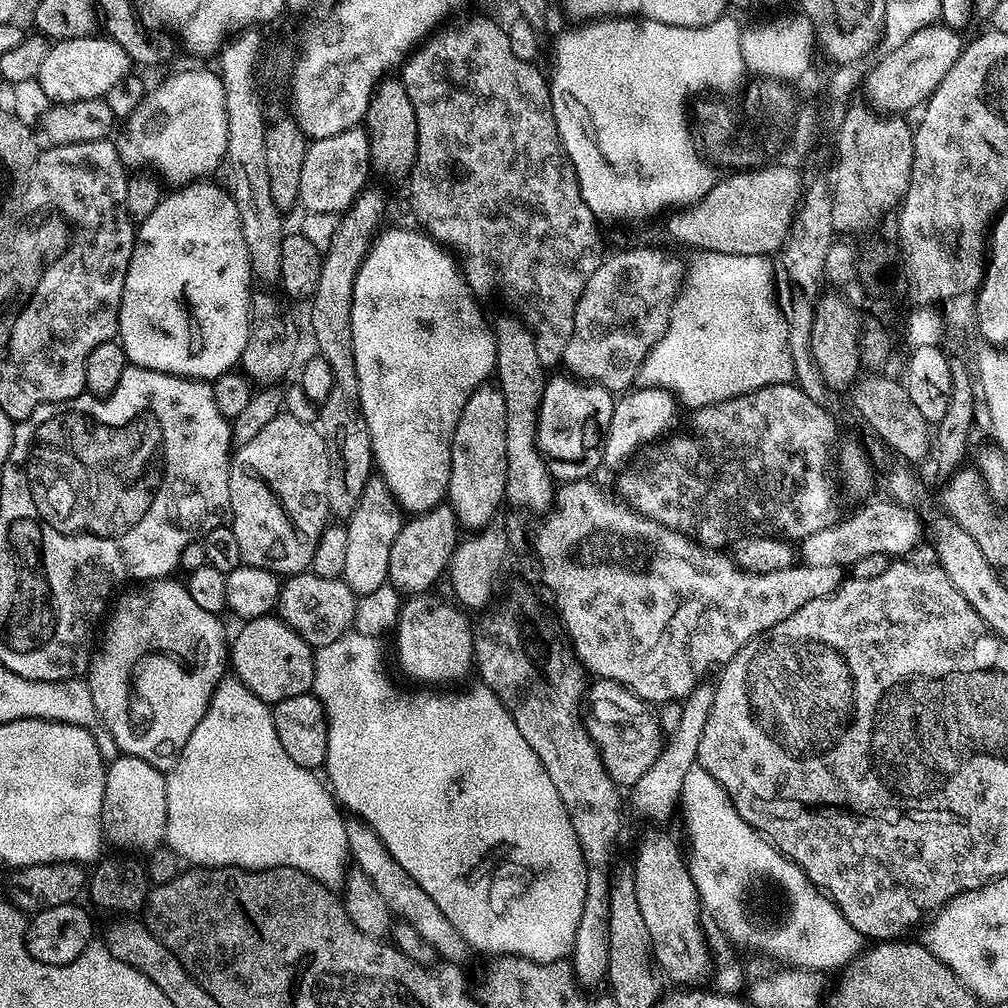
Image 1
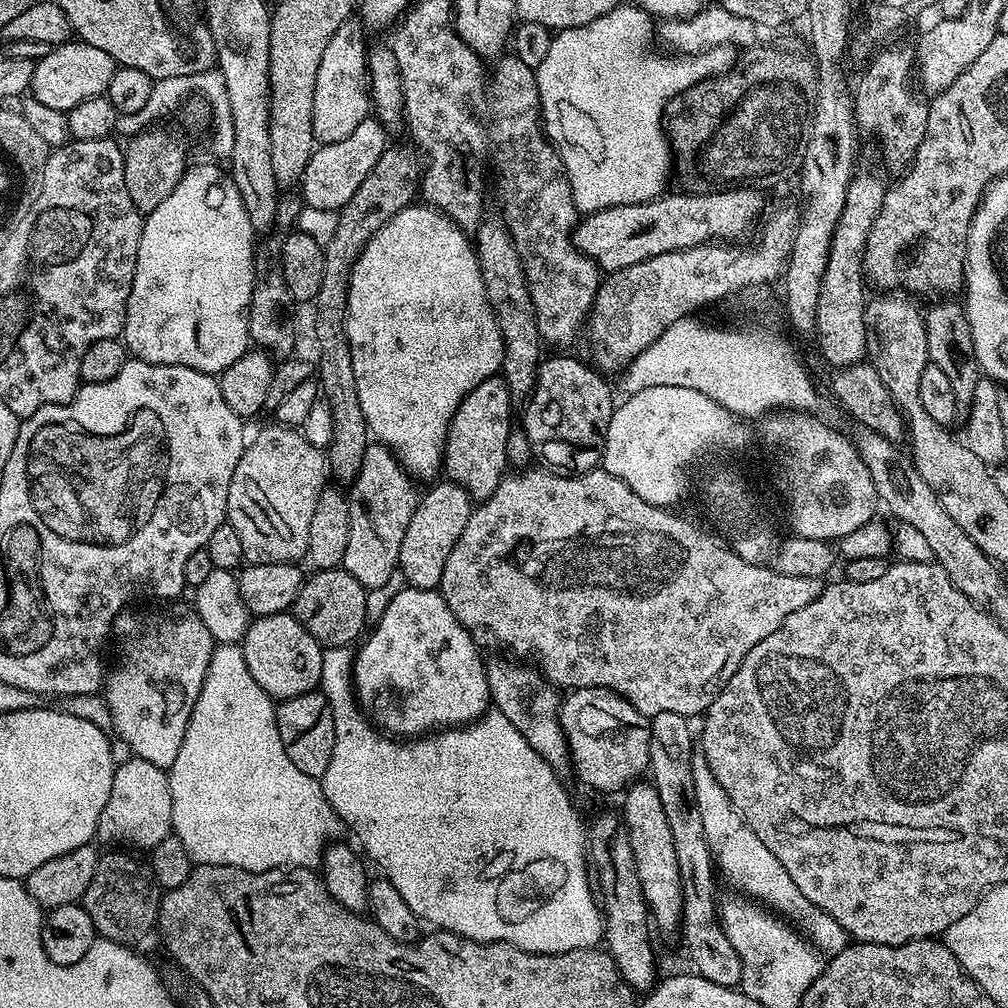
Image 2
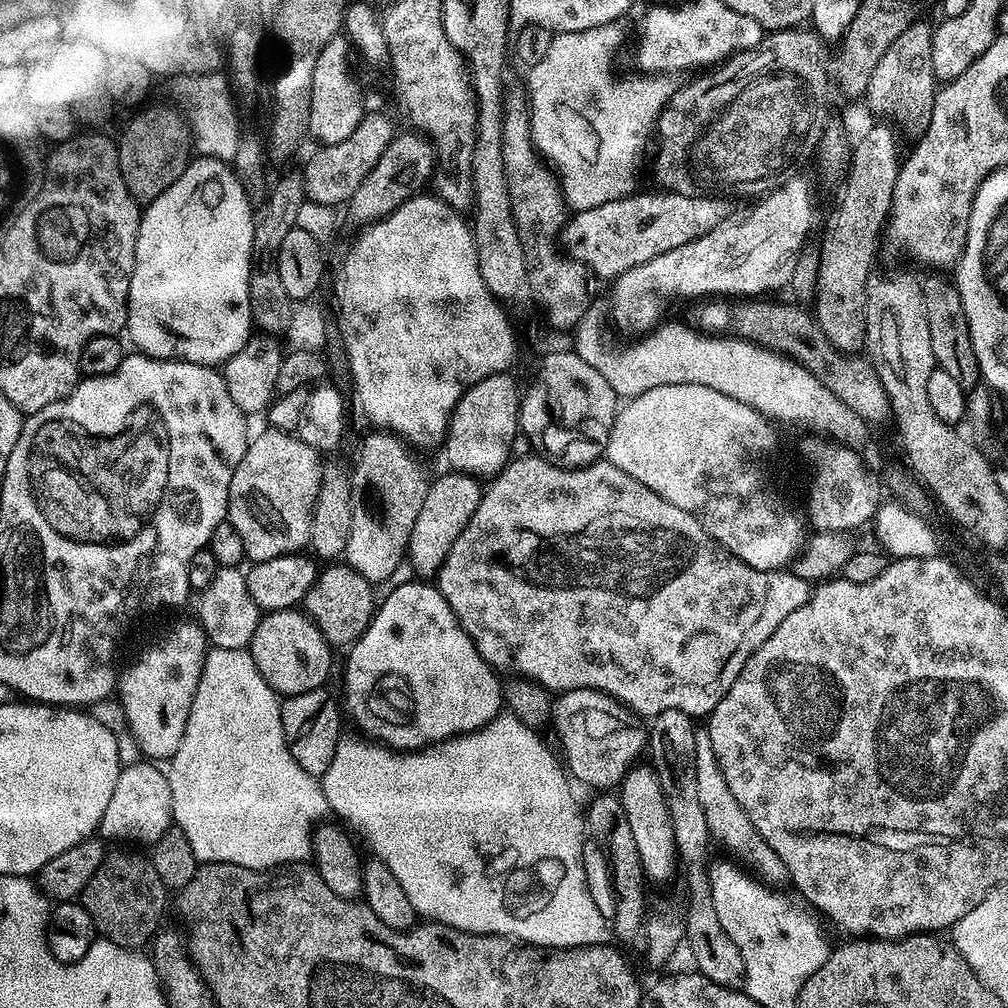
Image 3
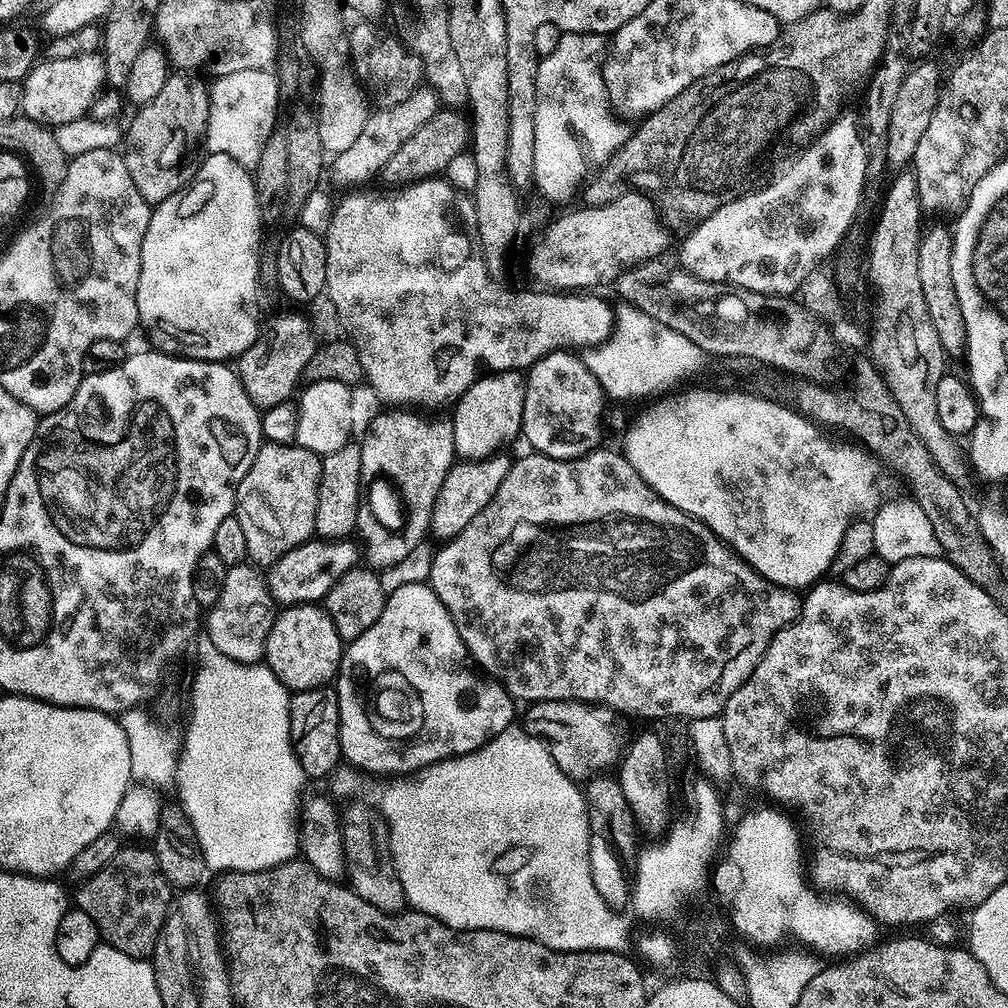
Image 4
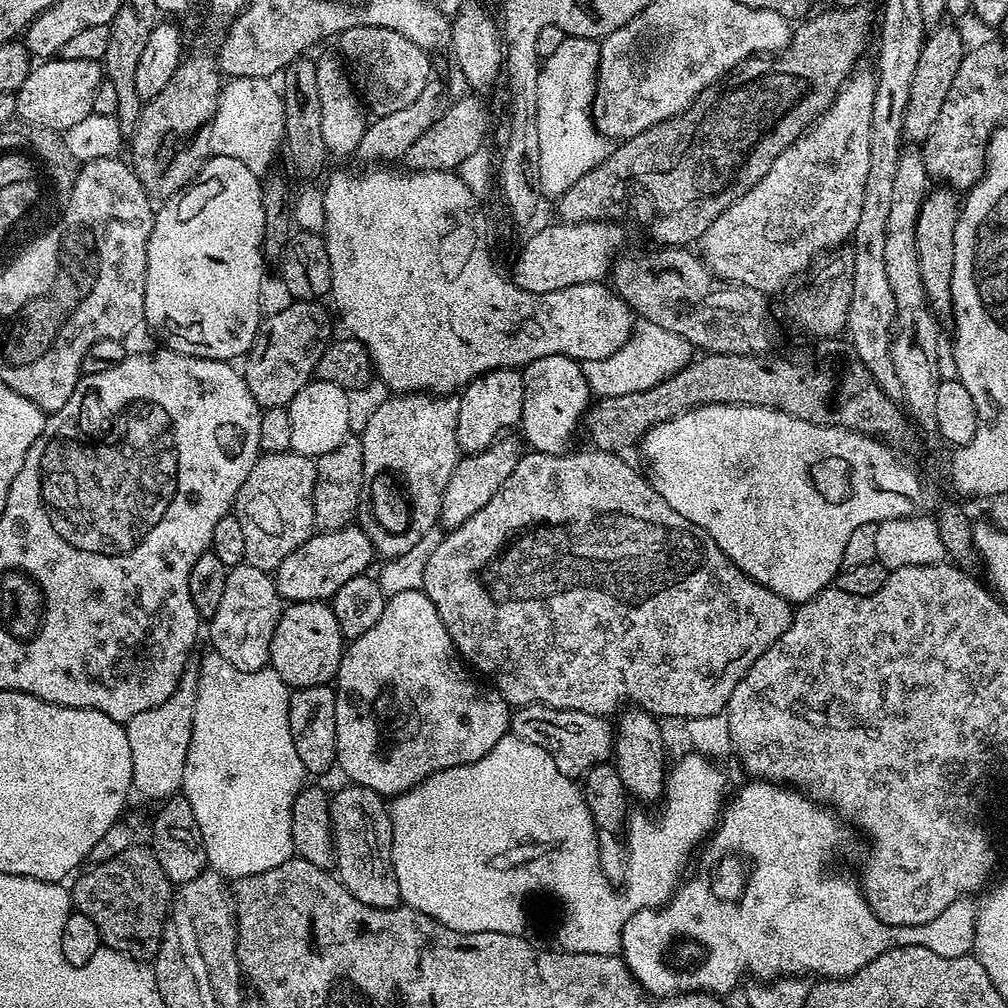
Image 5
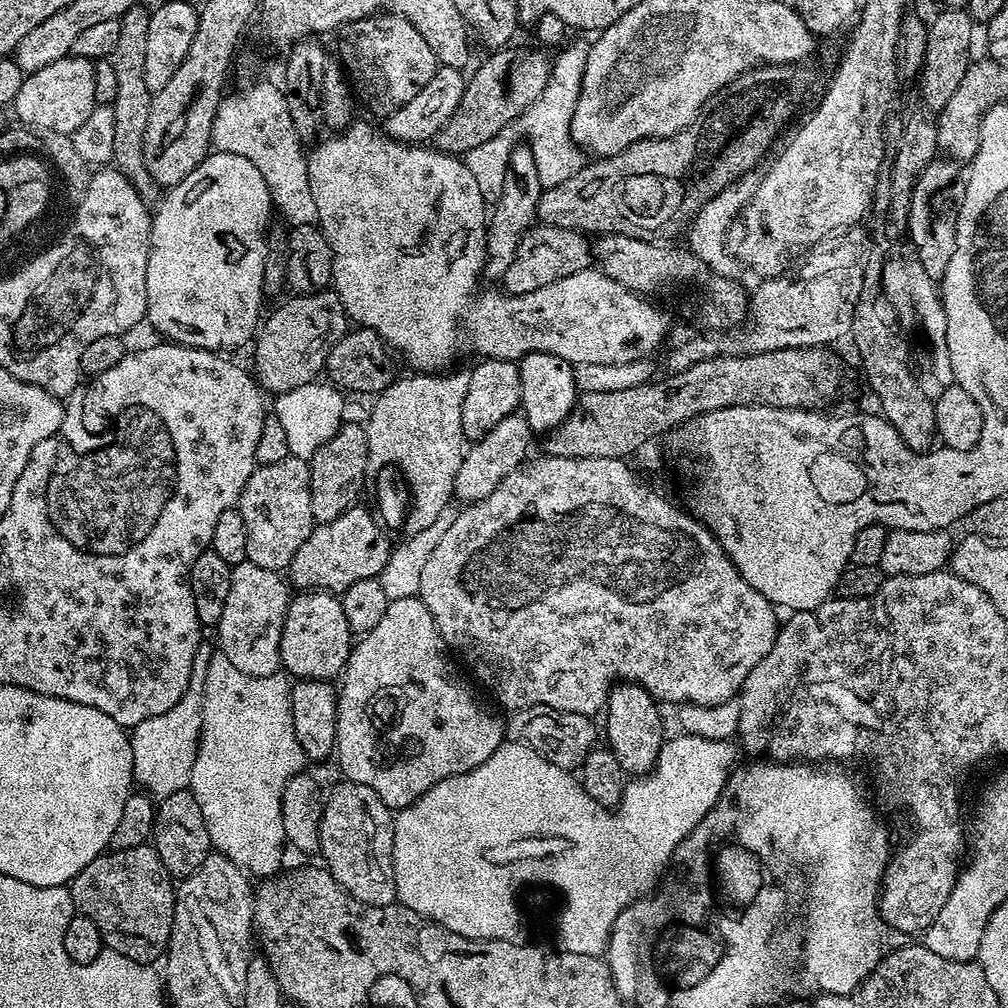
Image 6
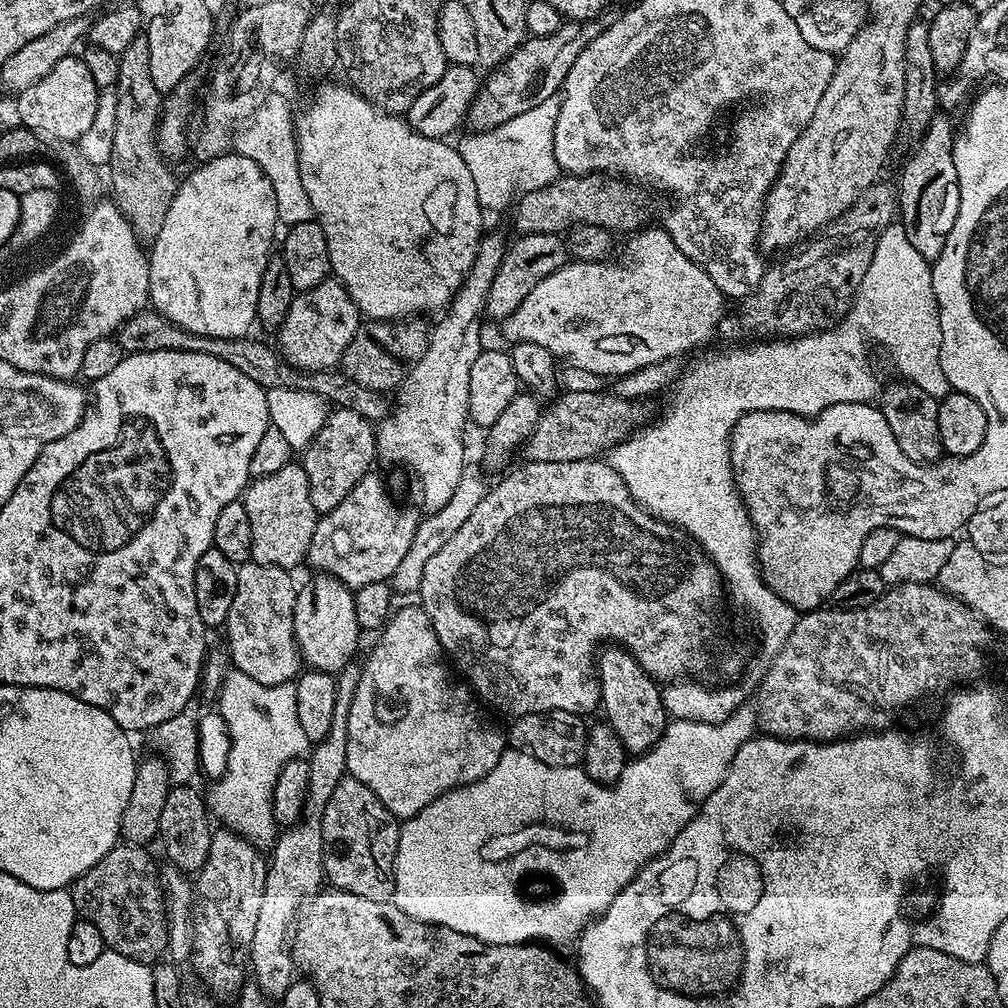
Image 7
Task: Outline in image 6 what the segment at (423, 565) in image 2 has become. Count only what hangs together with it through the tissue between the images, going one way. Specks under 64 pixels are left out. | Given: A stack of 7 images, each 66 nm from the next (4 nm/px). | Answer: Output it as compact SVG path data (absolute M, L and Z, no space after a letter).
M513 414L502 418L494 430L490 430L481 440L475 441L464 453L462 466L458 466L458 474L454 478L454 496L460 502L475 502L486 498L498 487L498 482L506 478L519 464L524 463L529 455L528 447L532 444L534 433L523 414Z

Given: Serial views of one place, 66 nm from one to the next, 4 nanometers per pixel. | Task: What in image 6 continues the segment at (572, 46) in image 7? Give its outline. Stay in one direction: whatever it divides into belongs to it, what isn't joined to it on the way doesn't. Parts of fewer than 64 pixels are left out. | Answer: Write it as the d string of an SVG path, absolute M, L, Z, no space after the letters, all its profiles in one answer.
M536 46L516 47L501 48L488 54L481 62L480 69L467 77L462 102L458 102L458 108L454 114L450 114L450 120L434 137L435 147L439 151L449 156L463 157L474 150L474 146L482 146L505 131L511 120L519 121L528 107L540 97L552 72L552 60L547 56L549 53Z

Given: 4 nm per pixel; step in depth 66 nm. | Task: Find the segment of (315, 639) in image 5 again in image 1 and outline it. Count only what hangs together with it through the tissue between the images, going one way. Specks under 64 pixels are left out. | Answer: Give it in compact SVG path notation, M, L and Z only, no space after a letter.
M269 614L259 616L253 620L239 625L240 633L230 640L230 666L236 670L235 679L241 680L251 692L258 698L262 698L264 703L271 706L282 702L286 698L298 698L298 694L312 692L314 682L314 666L316 665L316 654L304 639L290 626L286 626L279 615Z

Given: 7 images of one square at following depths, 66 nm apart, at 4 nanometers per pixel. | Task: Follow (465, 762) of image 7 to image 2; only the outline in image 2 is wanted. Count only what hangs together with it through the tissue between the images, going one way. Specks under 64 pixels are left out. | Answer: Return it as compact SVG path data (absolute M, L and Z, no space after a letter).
M406 586L391 598L385 613L375 621L376 629L367 633L352 661L354 695L364 715L381 733L392 738L419 738L479 720L490 708L488 669L470 633L454 618L439 591Z

